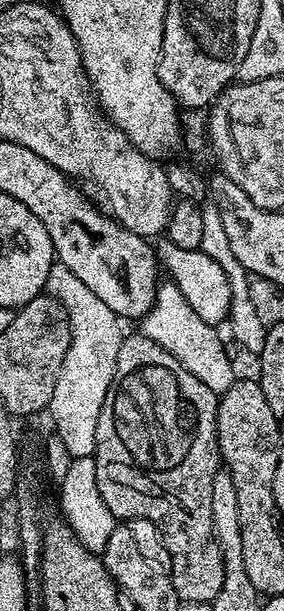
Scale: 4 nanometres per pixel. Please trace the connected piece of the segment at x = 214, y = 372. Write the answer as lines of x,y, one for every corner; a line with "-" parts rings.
165,280
158,285
153,307
140,319
139,330
145,337
155,340
159,348
171,352
171,356
175,356
175,360
179,360
179,364
183,364
183,368
191,372
191,376
196,376
200,382
207,384
211,392
219,396
227,392
239,378
238,372
233,371
233,362
229,359
220,336
217,335
218,327
207,324
198,317
198,313
187,304
183,293
173,281

